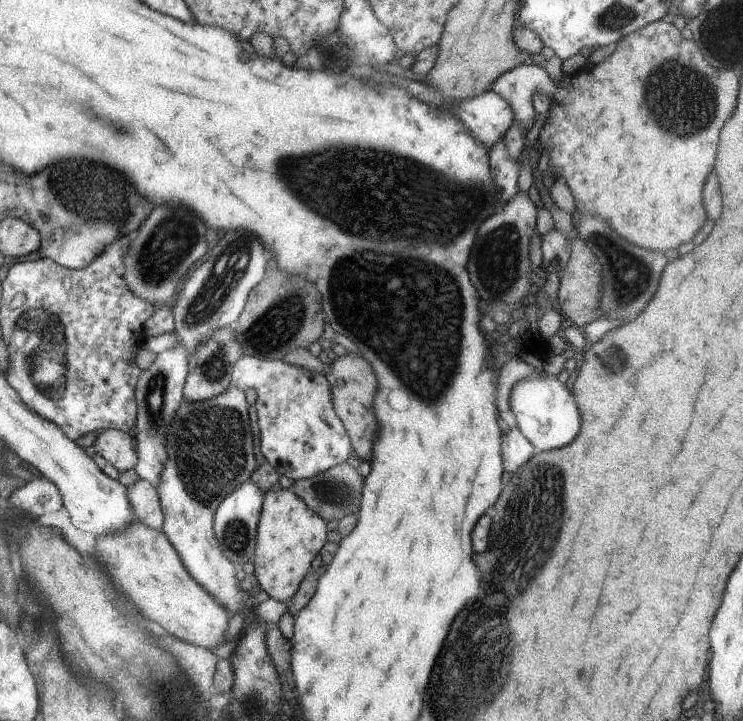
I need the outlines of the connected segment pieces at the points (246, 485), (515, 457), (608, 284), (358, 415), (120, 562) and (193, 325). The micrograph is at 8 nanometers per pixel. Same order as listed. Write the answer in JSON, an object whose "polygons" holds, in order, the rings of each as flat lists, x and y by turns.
{"polygons":[[[250,479,243,482,234,492,225,496,214,514,214,532,222,554,237,567,254,560,257,547,257,526,262,510,265,491]],[[518,425,512,426,502,436,502,458,508,472,518,470,520,464,526,464,526,460,530,460,536,452,535,446,520,432]],[[577,212,573,215,573,226,578,236,586,242,592,254,600,262,600,300,598,308,602,317,608,320,618,320,620,324,626,324,638,316,654,296,660,280,660,272,668,264,666,256,660,252,648,252,644,248,634,246,632,242,624,240,616,230,612,230,600,216]],[[358,354,338,356,327,366,326,378,332,386,334,408,350,437,355,460,372,462,376,434,380,428,374,412,374,394,378,390,378,380,376,380,372,366,365,358,360,358]],[[137,519,122,534,98,536,92,554,94,552,110,570,106,574,148,620,160,624,176,638,206,650,214,650,226,641,232,615,190,576,163,531,150,528]],[[244,228,225,232,209,254,204,263,189,274,176,305,171,309,175,318,174,331,188,354,196,352,196,348,216,330,232,325,242,314,252,288,264,278,270,256,268,246,256,234,244,232]]]}

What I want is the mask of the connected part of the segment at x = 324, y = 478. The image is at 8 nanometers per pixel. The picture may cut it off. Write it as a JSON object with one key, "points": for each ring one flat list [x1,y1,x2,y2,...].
{"points":[[349,461,332,466,316,476,293,481,291,489,328,523,333,519,340,520,352,512,358,514,364,483,365,479,356,470,354,461]]}

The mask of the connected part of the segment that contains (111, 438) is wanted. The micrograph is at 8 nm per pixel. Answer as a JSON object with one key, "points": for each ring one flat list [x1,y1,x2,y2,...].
{"points":[[108,428,96,437,93,447,96,454,105,458,120,473,132,470,138,464,130,433]]}

